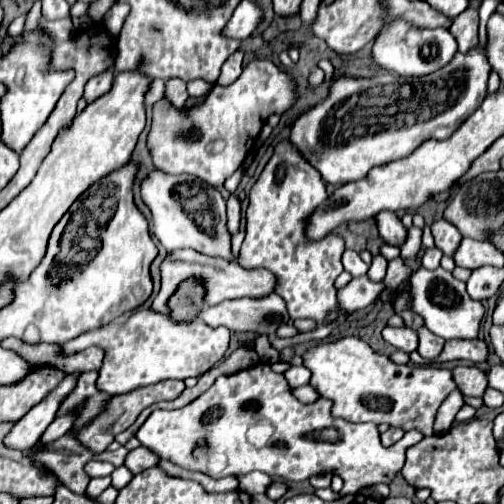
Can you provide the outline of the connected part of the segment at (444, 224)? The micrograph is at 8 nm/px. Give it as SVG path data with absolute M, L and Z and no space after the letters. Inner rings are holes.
M440 219L440 221L434 221L432 223L432 235L434 235L434 241L436 241L436 247L448 255L448 257L454 257L460 241L462 241L462 235L458 233L458 229L454 225L450 225L446 219Z

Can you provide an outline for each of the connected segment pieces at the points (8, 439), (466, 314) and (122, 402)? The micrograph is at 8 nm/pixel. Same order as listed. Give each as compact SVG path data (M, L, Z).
M72 373L72 377L68 375L42 403L38 403L36 407L32 407L12 429L10 433L4 437L4 445L8 449L20 449L20 451L26 451L30 449L38 439L40 435L46 431L46 427L54 421L56 417L56 411L62 403L62 399L74 389L74 375L78 373Z
M420 267L418 271L412 273L410 283L412 283L412 293L414 293L414 311L424 317L426 327L434 335L438 335L446 341L478 337L480 321L484 317L484 307L480 301L474 301L466 293L464 281L458 281L450 271L446 271L442 267L438 267L436 271L428 271L428 269Z
M166 379L166 381L160 381L158 385L148 385L148 387L142 387L142 389L134 389L134 391L130 391L130 393L126 393L126 395L114 395L114 397L110 399L110 403L108 403L108 411L106 411L102 417L96 417L96 419L90 423L90 427L86 427L80 435L76 435L76 439L80 439L80 441L82 441L86 447L90 447L92 451L100 453L100 451L104 451L104 449L114 441L114 437L116 437L120 431L128 429L128 427L136 421L136 417L140 415L140 411L144 411L144 409L150 407L152 403L176 399L182 391L184 391L184 381L180 381L180 379Z

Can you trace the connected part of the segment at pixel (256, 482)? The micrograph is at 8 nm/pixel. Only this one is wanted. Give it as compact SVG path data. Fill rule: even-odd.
M248 473L248 475L238 477L238 481L240 481L238 489L246 491L250 495L264 493L270 487L270 483L272 483L272 479L268 475L264 475L264 473Z

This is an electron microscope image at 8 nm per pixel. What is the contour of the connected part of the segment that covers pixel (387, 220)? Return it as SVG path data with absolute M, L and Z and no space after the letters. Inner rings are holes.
M390 211L378 213L378 215L376 215L376 221L378 221L380 237L382 237L386 243L400 247L400 245L406 241L408 229L402 225L402 221L400 221L394 213L390 213Z

